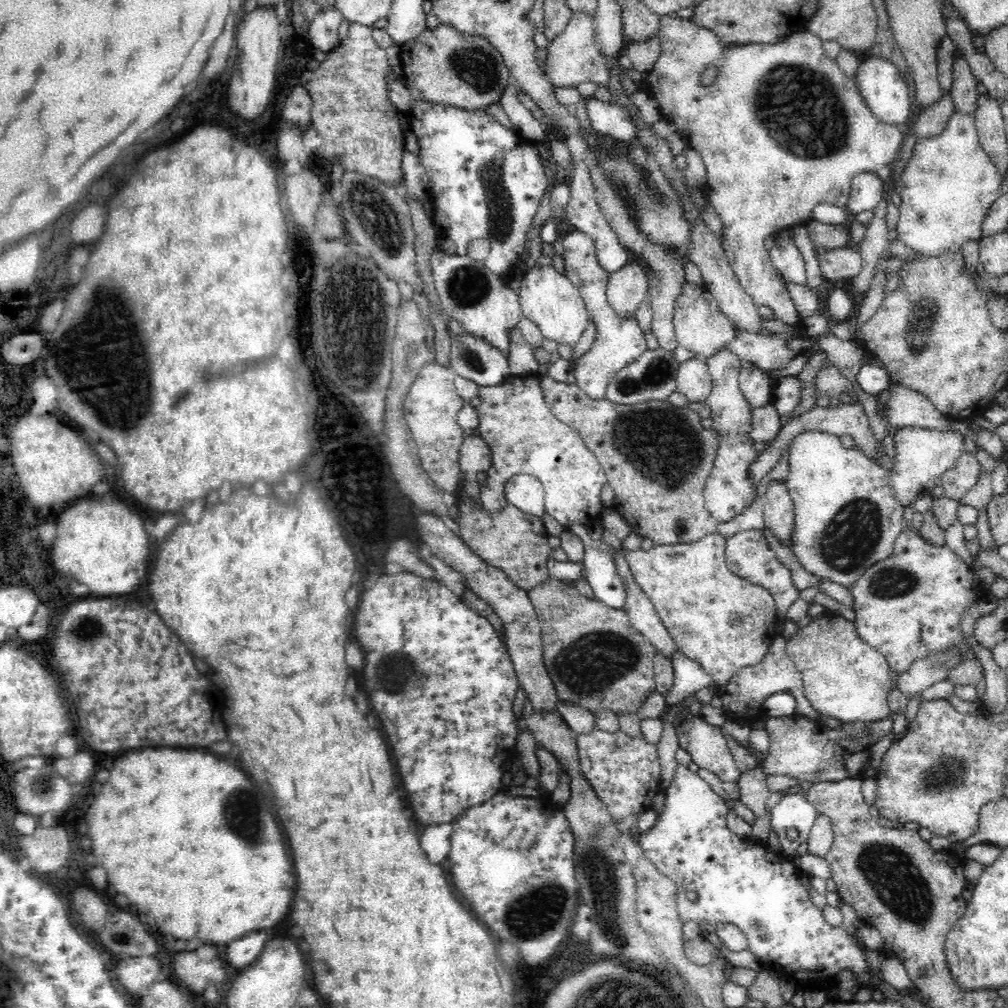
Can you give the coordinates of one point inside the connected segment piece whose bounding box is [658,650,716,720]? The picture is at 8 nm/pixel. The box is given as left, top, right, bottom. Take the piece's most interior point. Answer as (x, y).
(689, 677)

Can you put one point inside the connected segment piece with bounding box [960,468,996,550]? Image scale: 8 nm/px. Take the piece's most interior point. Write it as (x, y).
(981, 494)

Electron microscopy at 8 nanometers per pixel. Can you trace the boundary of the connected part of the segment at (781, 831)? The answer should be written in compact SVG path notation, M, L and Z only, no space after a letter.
M788 792L774 806L770 812L772 828L780 838L782 854L786 858L794 858L798 854L798 846L808 842L816 814L818 810L800 792Z

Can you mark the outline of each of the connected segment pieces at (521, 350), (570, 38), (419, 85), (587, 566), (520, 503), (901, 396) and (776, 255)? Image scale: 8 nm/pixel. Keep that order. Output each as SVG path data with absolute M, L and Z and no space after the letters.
M512 328L510 332L510 372L514 378L524 378L524 376L538 376L540 364L534 358L534 348L526 342L526 338L520 334L520 328Z
M574 12L568 26L566 26L566 30L562 32L562 36L558 36L554 42L550 42L548 50L550 52L548 52L548 58L546 58L544 74L548 76L552 86L576 88L582 82L596 82L598 86L600 84L608 86L610 68L614 66L614 62L604 58L604 54L600 54L600 50L596 48L594 18L586 16L586 12Z
M440 24L434 32L426 28L424 34L402 44L400 54L404 84L416 100L450 104L466 110L476 110L480 106L490 108L502 100L502 92L510 84L510 68L504 56L486 38L458 34L452 26Z
M578 522L572 524L572 534L584 542L584 576L590 588L594 590L594 600L604 602L610 608L624 610L626 606L626 586L618 574L616 560L610 554L604 554L594 544L590 530Z
M516 474L506 482L508 504L518 508L524 514L538 516L544 522L546 514L546 488L532 474Z
M890 386L890 402L888 410L884 412L886 416L886 426L888 428L922 428L922 430L932 430L932 432L948 432L954 420L950 416L940 414L932 402L922 396L920 392L908 390L904 386Z
M774 234L774 248L770 250L770 260L782 272L784 280L804 286L806 284L806 260L796 244L782 238L782 234Z

